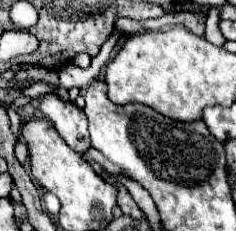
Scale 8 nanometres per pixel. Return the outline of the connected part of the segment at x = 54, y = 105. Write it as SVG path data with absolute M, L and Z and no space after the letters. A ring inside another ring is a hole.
M48 94L40 102L40 110L74 152L84 154L90 148L88 122L82 108L62 102L56 94Z

